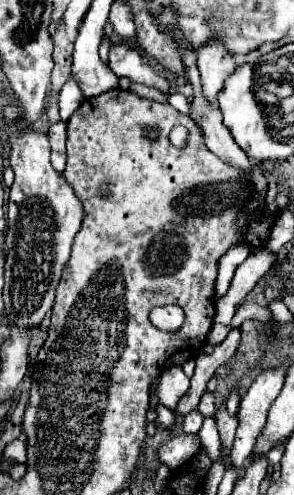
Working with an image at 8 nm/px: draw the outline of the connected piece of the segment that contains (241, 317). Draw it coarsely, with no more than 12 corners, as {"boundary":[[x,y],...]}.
{"boundary":[[246,301],[236,309],[234,327],[252,319],[260,323],[272,321],[268,307]]}

